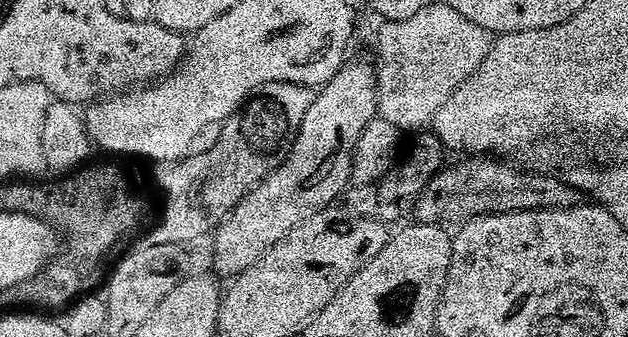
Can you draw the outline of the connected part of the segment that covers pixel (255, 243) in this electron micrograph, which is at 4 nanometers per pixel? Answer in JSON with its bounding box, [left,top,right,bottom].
[213,60,379,279]

